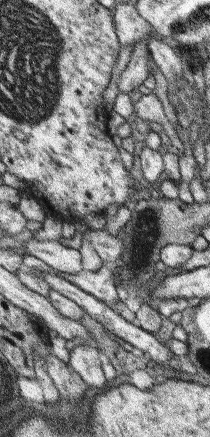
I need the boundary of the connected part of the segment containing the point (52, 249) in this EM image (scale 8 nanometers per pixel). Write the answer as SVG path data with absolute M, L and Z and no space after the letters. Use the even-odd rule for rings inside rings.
M31 238L24 245L24 251L45 261L53 269L68 274L79 274L83 269L81 253L77 249L61 245L61 240L44 240Z

